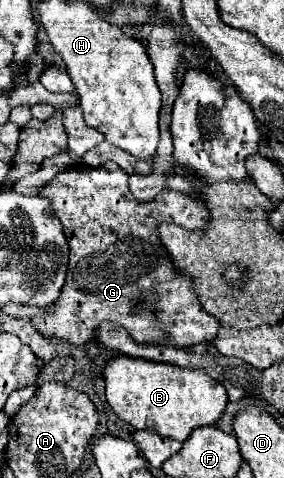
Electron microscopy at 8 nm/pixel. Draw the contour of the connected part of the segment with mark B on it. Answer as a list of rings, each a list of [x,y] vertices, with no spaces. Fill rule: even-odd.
[[[120,354],[106,362],[104,380],[106,400],[118,418],[136,430],[154,432],[180,442],[200,426],[214,426],[224,416],[228,404],[226,388],[206,372],[180,368],[168,362],[152,362]]]

